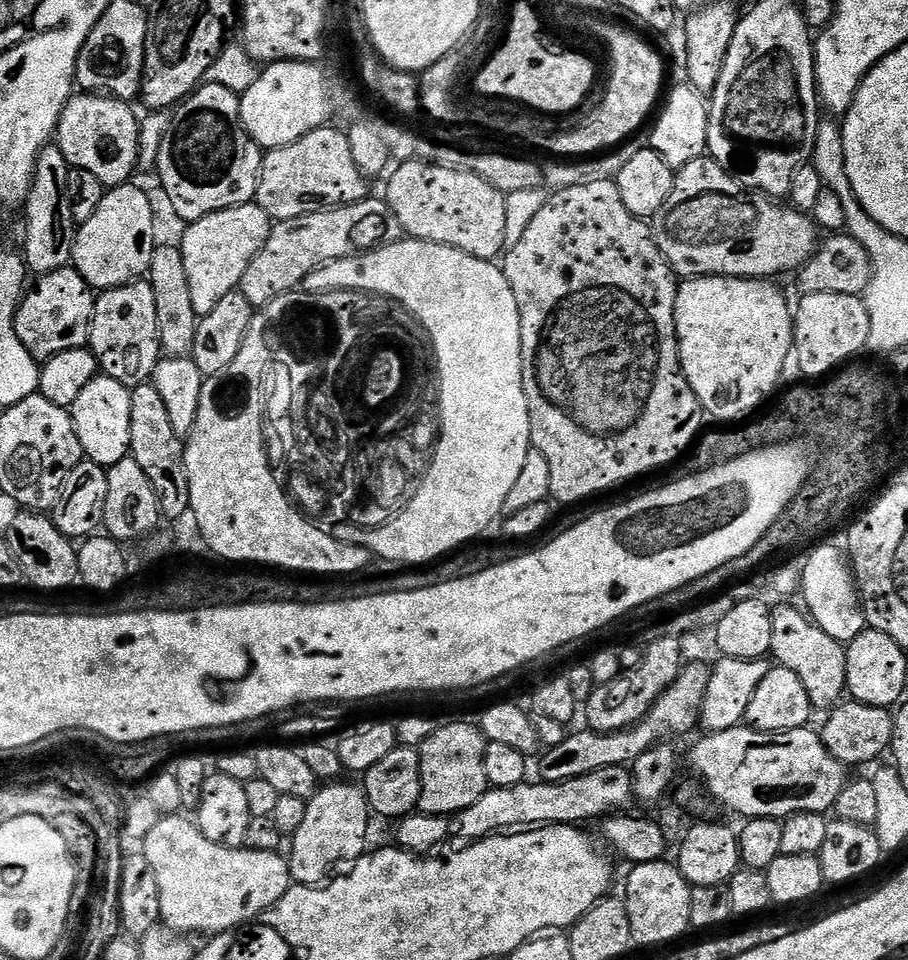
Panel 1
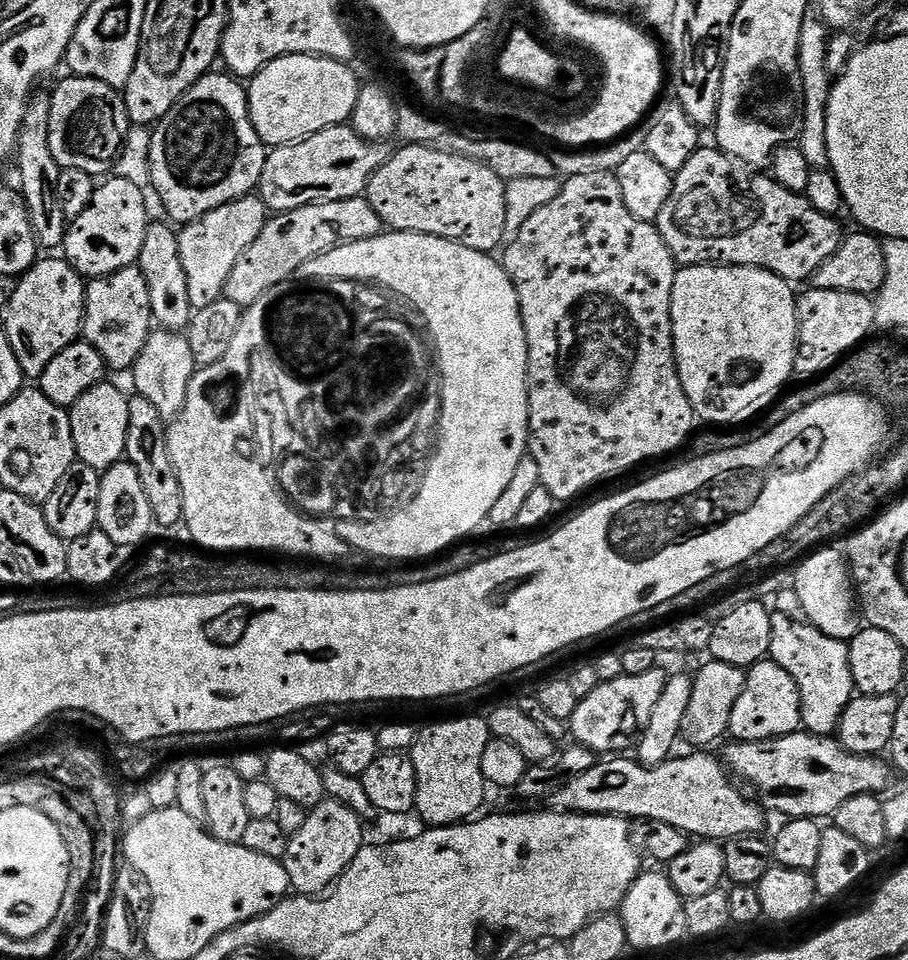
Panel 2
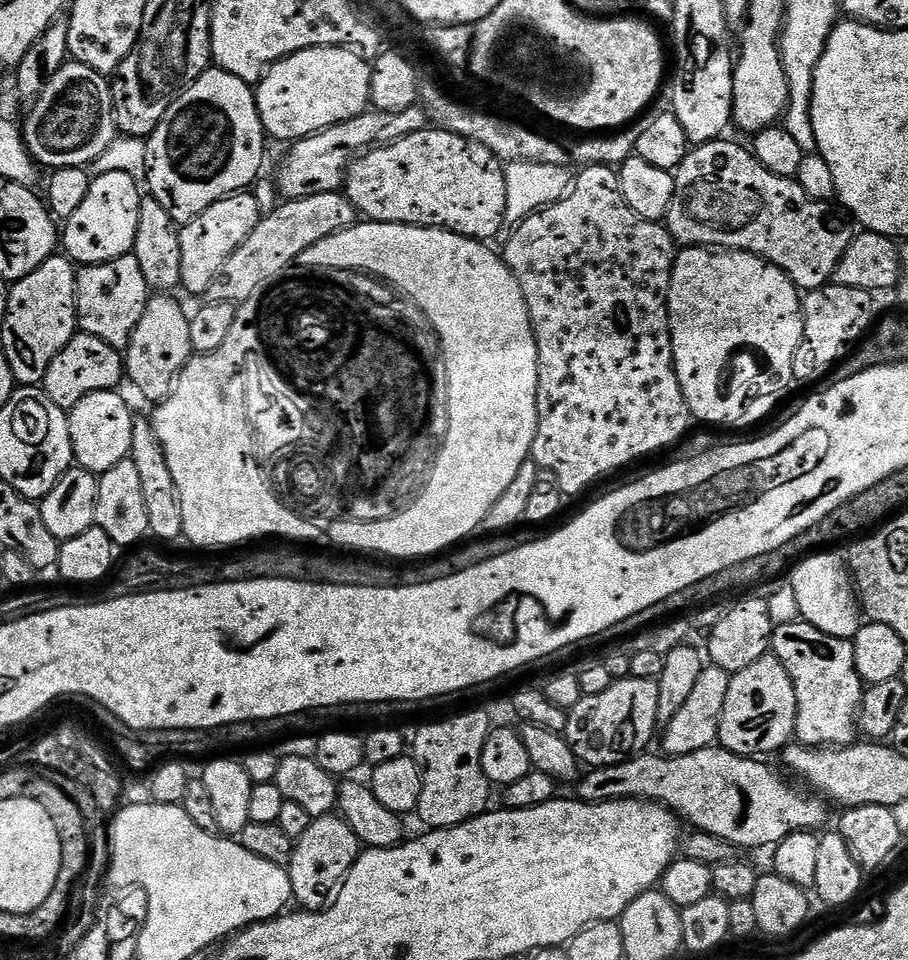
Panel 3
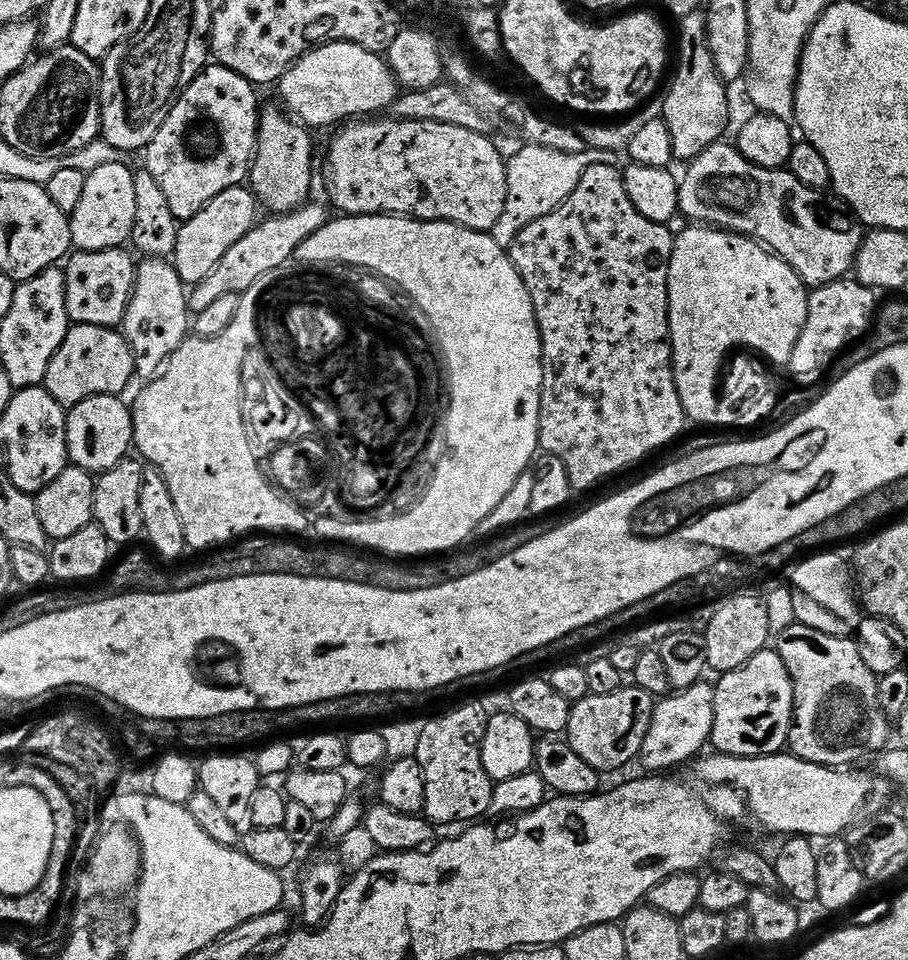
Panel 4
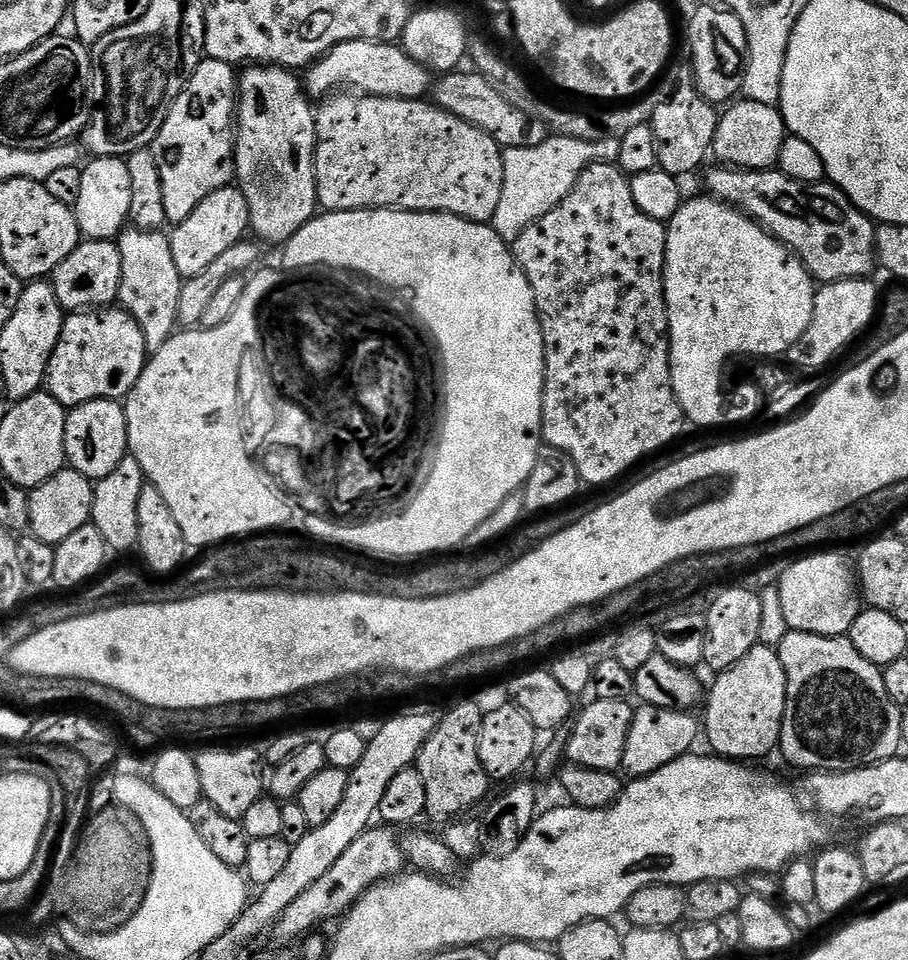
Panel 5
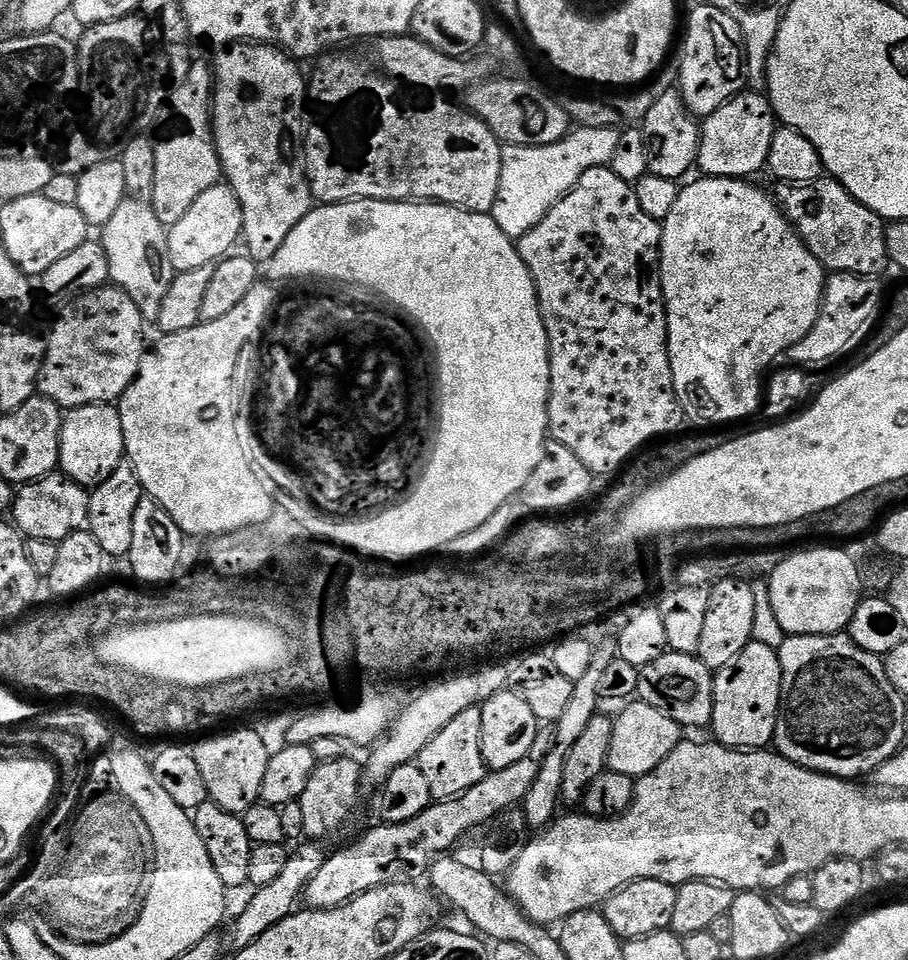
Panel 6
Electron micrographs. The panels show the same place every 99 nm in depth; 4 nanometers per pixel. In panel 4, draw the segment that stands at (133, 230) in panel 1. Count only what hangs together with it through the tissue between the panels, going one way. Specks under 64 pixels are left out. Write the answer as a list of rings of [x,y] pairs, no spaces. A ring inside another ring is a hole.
[[[127,163],[98,166],[88,173],[78,210],[70,214],[72,221],[72,246],[81,252],[123,248],[132,239],[134,214],[138,211],[134,194],[134,172]]]

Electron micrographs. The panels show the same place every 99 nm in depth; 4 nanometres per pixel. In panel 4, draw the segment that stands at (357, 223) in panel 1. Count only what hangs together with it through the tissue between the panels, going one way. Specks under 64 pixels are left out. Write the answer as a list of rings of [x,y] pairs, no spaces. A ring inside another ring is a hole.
[[[305,203],[304,207],[296,208],[293,212],[273,215],[272,220],[261,219],[250,230],[250,234],[244,235],[231,250],[218,261],[218,266],[202,278],[202,282],[191,285],[188,294],[189,313],[195,314],[207,310],[218,298],[226,294],[243,294],[262,278],[262,274],[270,274],[270,270],[279,270],[286,261],[302,246],[310,234],[316,234],[326,226],[330,219],[330,212],[327,207],[320,204]]]

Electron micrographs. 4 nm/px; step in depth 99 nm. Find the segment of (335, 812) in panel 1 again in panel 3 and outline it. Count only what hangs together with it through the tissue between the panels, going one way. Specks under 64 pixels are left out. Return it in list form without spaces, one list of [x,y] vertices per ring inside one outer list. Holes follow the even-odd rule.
[[[339,814],[318,816],[312,819],[310,826],[306,826],[306,834],[302,834],[302,838],[298,838],[293,843],[292,857],[286,865],[295,903],[301,909],[310,912],[325,911],[328,905],[336,899],[340,885],[348,877],[348,871],[360,857],[361,851],[360,840]]]

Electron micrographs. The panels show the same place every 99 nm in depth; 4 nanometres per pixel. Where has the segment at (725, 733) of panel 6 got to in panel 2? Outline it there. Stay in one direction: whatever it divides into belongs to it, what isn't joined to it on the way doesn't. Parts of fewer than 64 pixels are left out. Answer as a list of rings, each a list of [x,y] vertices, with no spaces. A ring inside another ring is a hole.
[[[765,658],[753,664],[747,669],[742,694],[738,694],[738,702],[734,702],[734,710],[730,714],[728,730],[731,739],[736,742],[772,740],[775,736],[789,736],[800,727],[800,695],[794,678],[790,678],[790,674],[786,674],[786,670],[782,670],[782,666],[775,664],[771,658]]]

